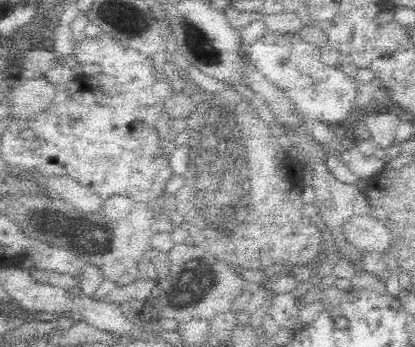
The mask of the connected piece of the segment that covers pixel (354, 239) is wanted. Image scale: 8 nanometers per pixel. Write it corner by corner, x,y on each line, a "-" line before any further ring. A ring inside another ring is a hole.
360,216
348,218
340,226
340,234
344,236
346,242
358,246
358,248
372,248
372,250
384,250
388,246
388,230
372,220
370,216

